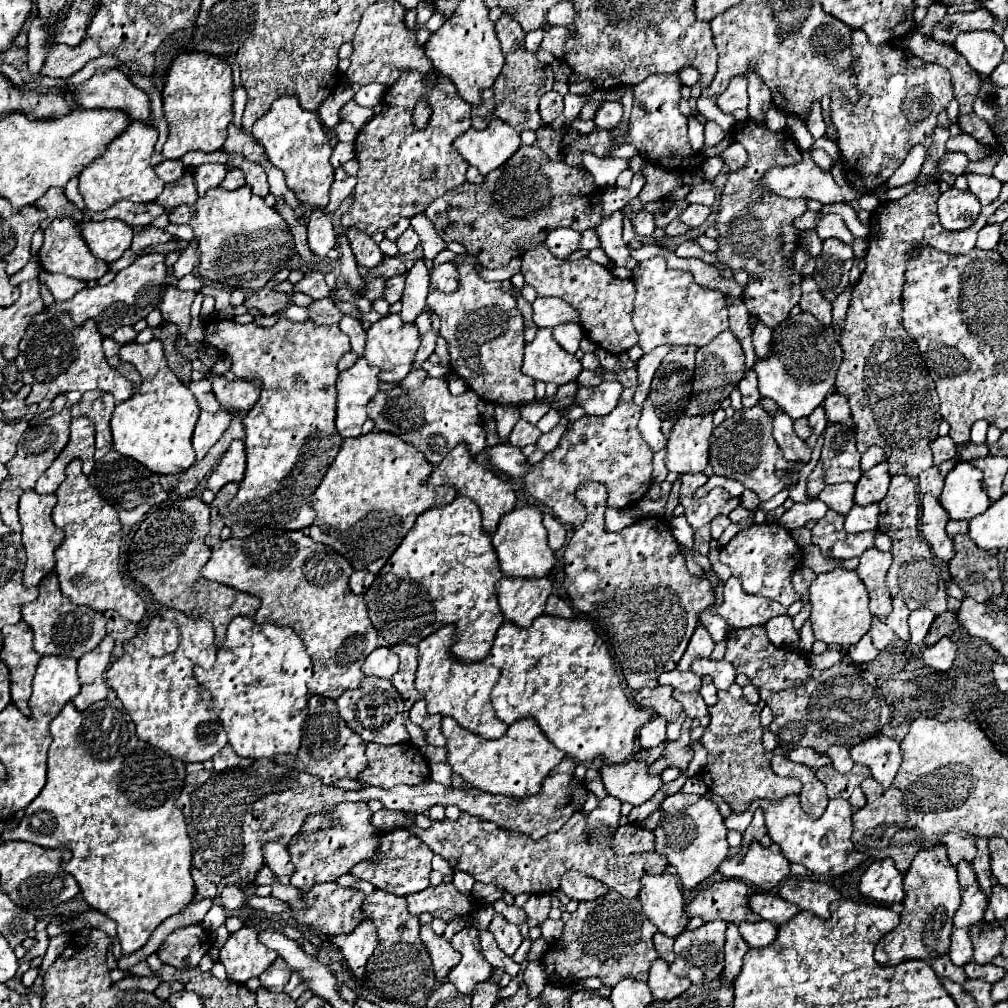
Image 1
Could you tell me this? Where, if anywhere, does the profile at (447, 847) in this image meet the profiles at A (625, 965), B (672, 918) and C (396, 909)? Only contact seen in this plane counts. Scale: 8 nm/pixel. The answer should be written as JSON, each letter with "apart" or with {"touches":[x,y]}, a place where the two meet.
{"A":{"touches":[623,895]},"B":{"touches":[649,874]},"C":"apart"}

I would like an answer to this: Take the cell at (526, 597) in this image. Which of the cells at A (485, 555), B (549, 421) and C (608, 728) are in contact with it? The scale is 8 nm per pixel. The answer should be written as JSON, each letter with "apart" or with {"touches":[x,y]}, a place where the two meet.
{"A":{"touches":[497,598]},"B":"apart","C":{"touches":[525,626]}}

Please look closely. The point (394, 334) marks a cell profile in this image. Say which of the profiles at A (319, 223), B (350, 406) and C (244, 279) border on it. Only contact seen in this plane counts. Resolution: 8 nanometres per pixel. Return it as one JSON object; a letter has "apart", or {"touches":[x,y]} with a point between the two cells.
{"A":"apart","B":{"touches":[372,366]},"C":"apart"}

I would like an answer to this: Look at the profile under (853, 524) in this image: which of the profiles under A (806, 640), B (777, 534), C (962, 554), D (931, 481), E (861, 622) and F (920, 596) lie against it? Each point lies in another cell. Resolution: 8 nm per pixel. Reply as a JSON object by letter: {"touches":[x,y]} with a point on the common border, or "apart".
{"A":"apart","B":"apart","C":"apart","D":"apart","E":"apart","F":{"touches":[878,516]}}

